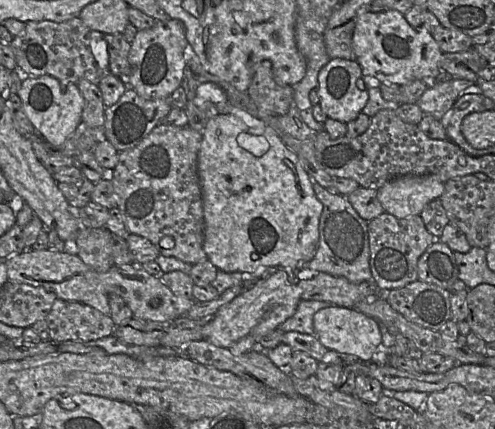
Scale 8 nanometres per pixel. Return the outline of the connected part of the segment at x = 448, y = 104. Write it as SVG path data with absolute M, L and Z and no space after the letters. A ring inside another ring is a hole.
M457 78L436 81L433 86L426 89L417 105L424 114L441 120L453 106L455 109L456 102L465 94L465 90L473 85L476 85L476 83Z

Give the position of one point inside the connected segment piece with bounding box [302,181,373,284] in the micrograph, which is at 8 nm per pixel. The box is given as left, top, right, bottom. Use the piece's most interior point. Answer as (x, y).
(343, 250)

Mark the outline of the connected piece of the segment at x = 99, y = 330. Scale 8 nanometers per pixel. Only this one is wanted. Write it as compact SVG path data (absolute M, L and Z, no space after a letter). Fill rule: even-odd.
M56 299L46 317L49 338L54 341L89 342L114 335L116 328L110 315L83 303Z

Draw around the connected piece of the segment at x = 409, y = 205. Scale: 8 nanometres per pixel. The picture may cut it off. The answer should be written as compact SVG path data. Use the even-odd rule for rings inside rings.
M436 175L402 176L386 182L377 190L377 198L385 213L397 218L420 216L423 208L432 200L440 199L444 192L444 183Z

